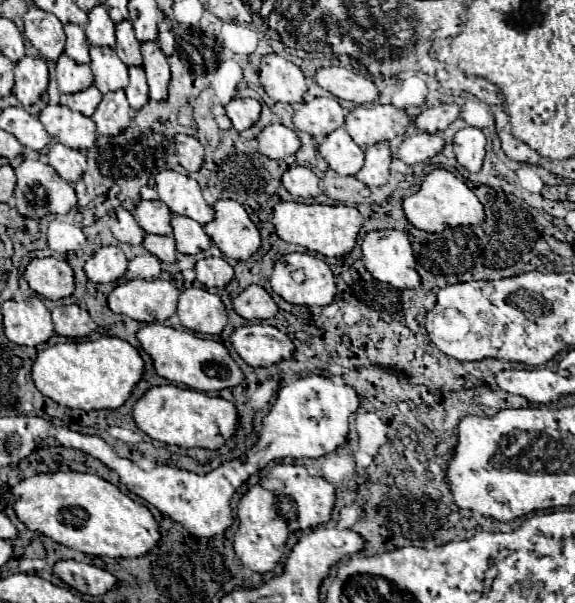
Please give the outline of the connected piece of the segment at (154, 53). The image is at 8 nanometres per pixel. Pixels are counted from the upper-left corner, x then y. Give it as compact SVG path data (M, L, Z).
M144 42L142 44L142 56L144 56L144 72L148 76L148 86L150 86L150 98L152 100L164 100L166 98L166 88L170 80L170 70L166 56L162 54L160 46L154 42Z

